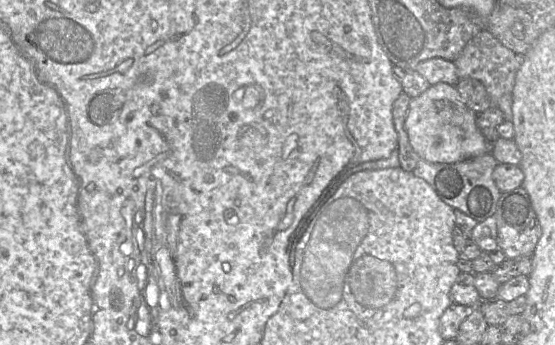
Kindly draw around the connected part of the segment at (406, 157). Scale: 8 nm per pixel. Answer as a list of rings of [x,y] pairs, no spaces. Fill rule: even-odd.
[[[402,91],[393,103],[392,119],[397,133],[397,150],[400,167],[414,176],[425,180],[438,197],[454,210],[458,210],[482,222],[496,212],[501,191],[497,188],[492,173],[498,162],[491,153],[456,163],[431,163],[422,159],[411,147],[404,122],[409,109],[411,97]]]

